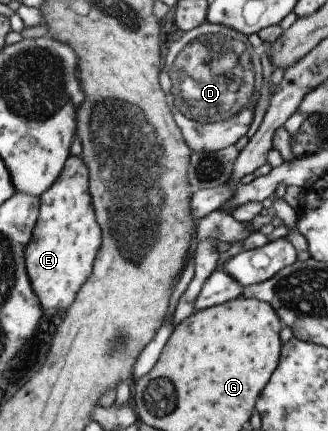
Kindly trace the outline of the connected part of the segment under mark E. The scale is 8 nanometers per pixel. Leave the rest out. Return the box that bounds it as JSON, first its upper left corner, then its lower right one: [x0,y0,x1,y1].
[24,153,100,319]

